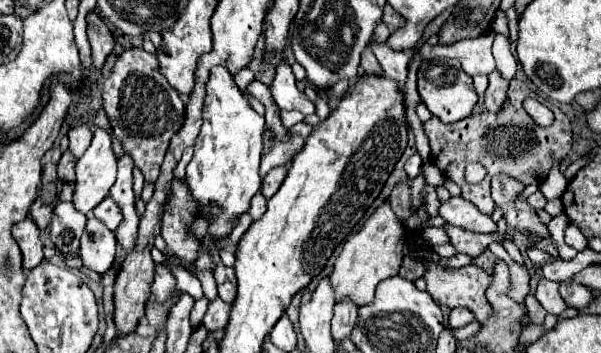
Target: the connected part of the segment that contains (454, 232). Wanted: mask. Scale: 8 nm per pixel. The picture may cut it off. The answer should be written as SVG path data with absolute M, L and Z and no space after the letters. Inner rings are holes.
M445 225L443 229L449 237L449 243L459 253L465 253L471 257L477 257L479 253L483 253L483 249L487 249L489 243L502 241L502 237L497 232L492 234L473 233L473 231L465 231L461 227L453 227L453 225Z

